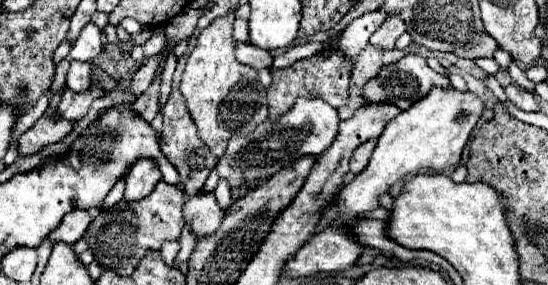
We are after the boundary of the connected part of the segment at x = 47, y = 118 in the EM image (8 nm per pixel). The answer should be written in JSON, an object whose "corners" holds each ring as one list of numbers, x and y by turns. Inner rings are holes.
{"corners":[[59,95,49,103,49,109,43,113,43,117,19,139,19,153,21,155,29,155,39,151,41,147,61,141,73,127,73,123,69,121,53,121,53,111,59,105]]}

